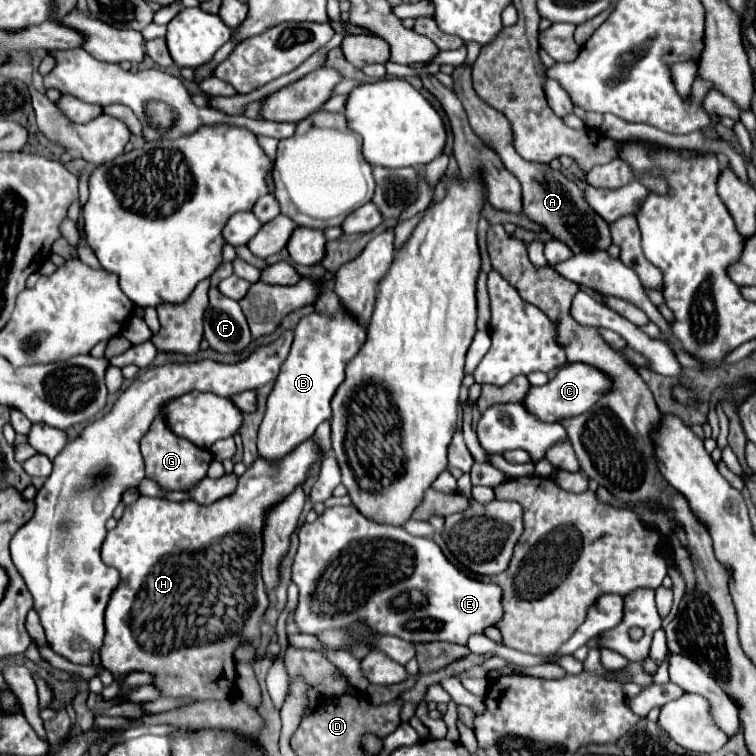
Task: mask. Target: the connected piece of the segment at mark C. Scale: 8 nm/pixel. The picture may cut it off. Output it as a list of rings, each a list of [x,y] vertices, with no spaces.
[[[566,363],[546,385],[532,387],[522,399],[522,405],[542,423],[560,423],[568,417],[576,417],[588,411],[598,401],[598,397],[606,393],[606,385],[610,385],[610,379],[604,373],[598,373],[598,369],[582,363]]]

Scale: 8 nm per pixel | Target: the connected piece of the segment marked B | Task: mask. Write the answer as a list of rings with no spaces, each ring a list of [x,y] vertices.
[[[320,289],[314,313],[300,319],[294,331],[292,349],[268,395],[266,415],[258,431],[258,455],[264,461],[278,463],[302,441],[314,435],[318,425],[330,419],[330,399],[344,381],[344,369],[366,341],[366,329],[340,309],[332,289]]]

